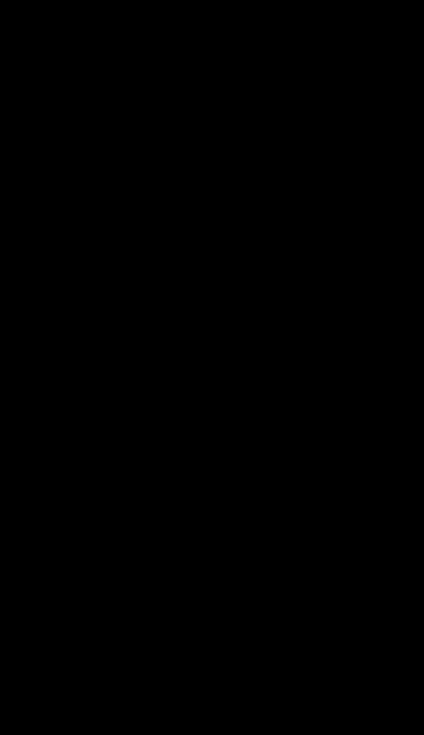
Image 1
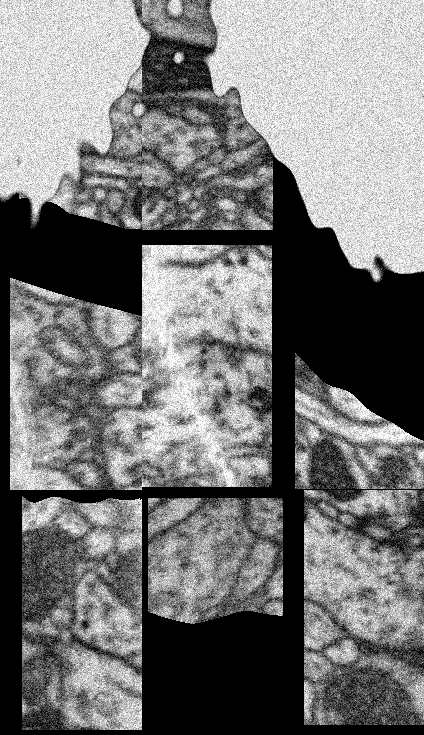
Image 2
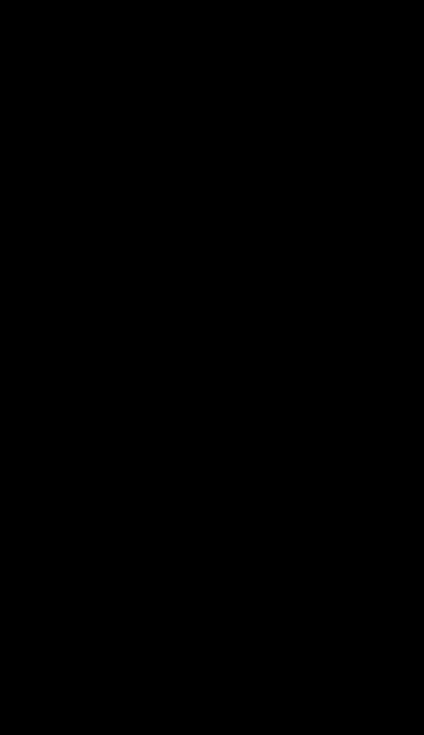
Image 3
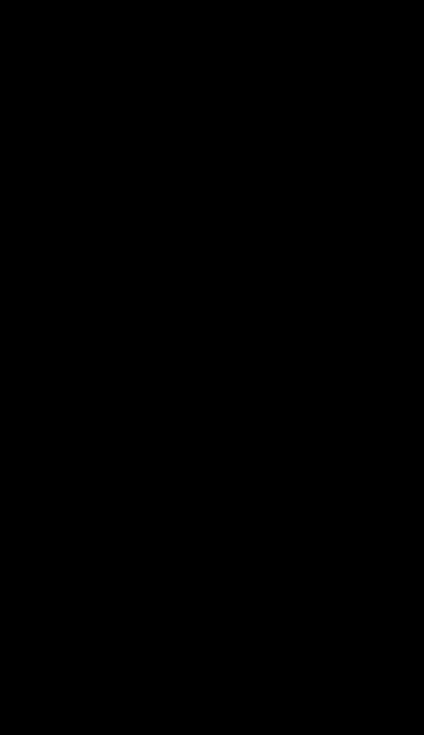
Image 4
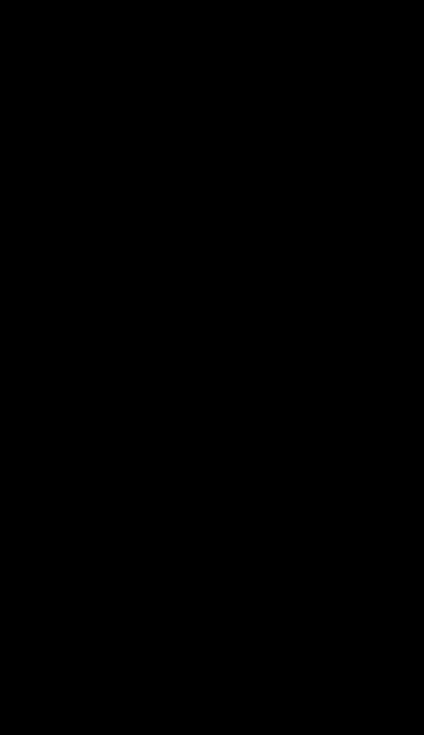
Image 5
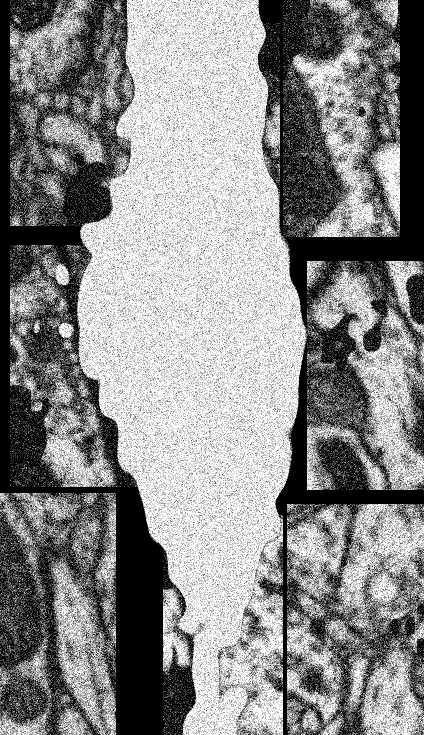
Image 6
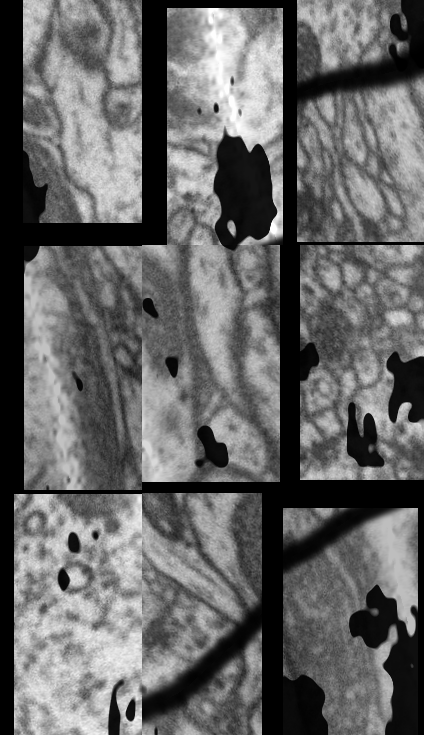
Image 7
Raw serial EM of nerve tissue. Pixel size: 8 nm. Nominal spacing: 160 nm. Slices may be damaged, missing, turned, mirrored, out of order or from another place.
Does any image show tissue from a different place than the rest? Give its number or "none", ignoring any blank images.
none

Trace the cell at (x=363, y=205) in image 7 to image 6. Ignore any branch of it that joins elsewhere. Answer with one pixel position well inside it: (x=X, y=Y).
(x=61, y=129)

